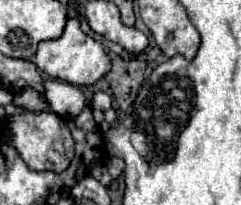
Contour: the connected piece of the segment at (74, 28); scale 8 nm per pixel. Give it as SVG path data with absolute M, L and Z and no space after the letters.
M70 18L66 22L64 34L56 40L44 40L38 44L36 50L36 66L48 74L50 78L78 84L78 86L88 86L96 84L108 70L110 70L110 58L102 48L102 42L90 38L80 30L80 22L76 18Z

